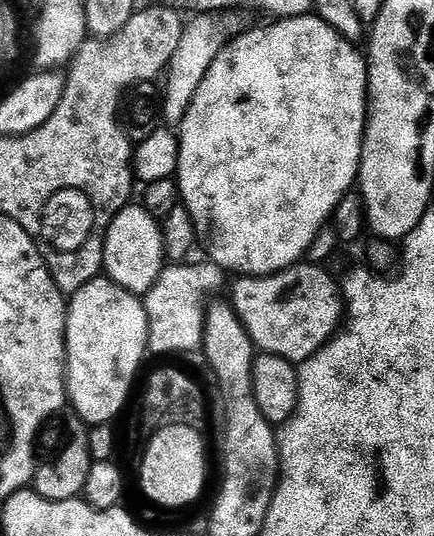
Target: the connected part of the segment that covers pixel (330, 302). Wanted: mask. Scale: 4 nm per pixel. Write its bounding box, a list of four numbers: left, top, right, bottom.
[228,263,344,363]

